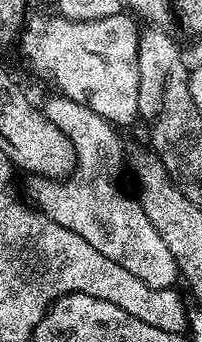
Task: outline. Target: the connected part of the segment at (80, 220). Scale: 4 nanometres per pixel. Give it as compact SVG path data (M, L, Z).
M54 94L44 105L44 111L46 117L70 139L78 161L74 163L73 172L65 178L30 176L27 179L26 188L34 195L33 203L37 211L84 238L84 242L88 242L92 250L98 250L100 254L104 254L104 258L110 258L112 262L116 262L116 266L122 266L124 270L128 270L128 274L134 274L150 288L171 287L175 283L173 280L179 279L178 267L168 246L164 246L164 238L156 234L156 226L148 222L148 214L144 214L137 199L133 195L126 196L125 190L118 185L122 180L122 142L118 138L119 129L88 106L80 106L61 94Z

